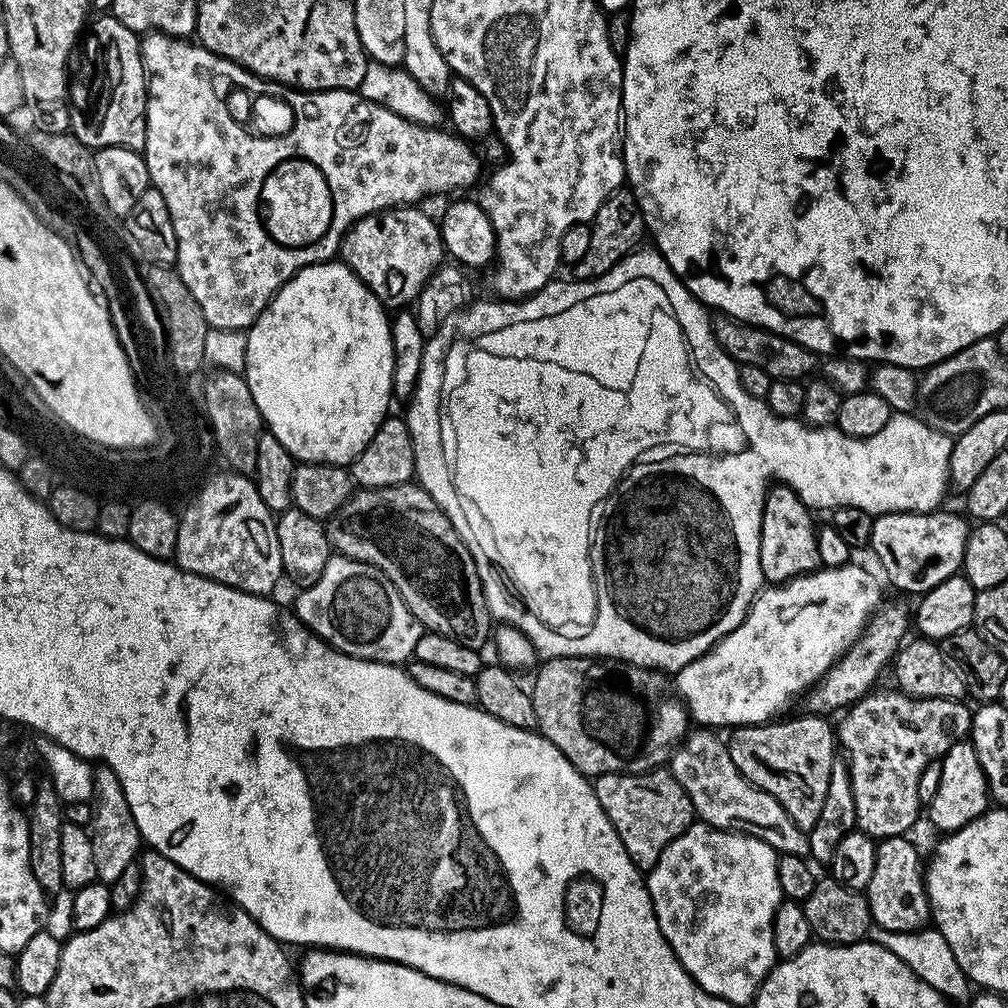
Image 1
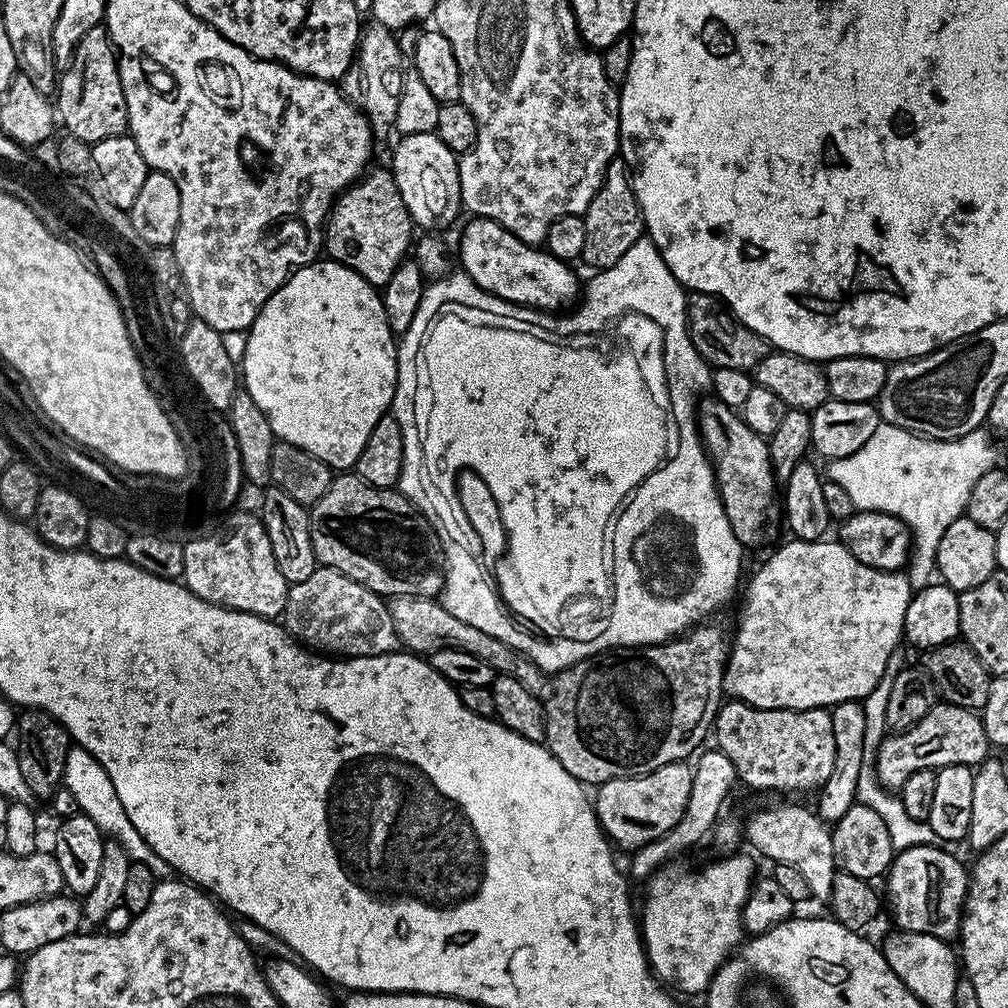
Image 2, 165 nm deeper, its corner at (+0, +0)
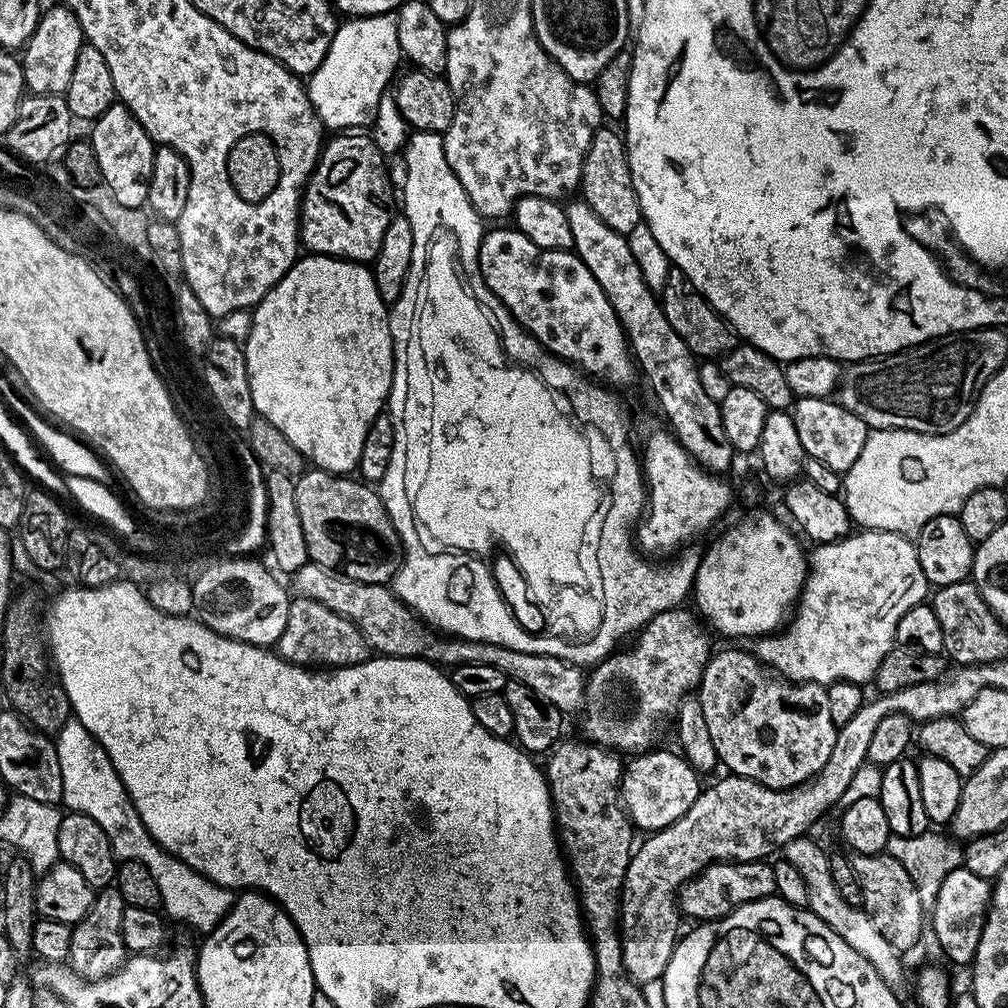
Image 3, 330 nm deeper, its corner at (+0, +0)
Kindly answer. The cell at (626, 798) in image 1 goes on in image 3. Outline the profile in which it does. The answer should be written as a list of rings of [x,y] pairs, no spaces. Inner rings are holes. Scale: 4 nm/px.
[[[649,750],[633,755],[627,761],[624,778],[620,782],[620,799],[629,820],[637,829],[645,828],[648,834],[678,822],[678,818],[694,806],[702,790],[701,777],[679,751],[660,751]]]

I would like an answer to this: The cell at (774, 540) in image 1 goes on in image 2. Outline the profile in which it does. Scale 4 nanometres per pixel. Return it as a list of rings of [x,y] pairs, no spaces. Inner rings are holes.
[[[715,398],[699,401],[698,427],[700,438],[704,442],[704,451],[708,453],[712,470],[716,474],[720,501],[726,510],[726,518],[730,518],[730,530],[734,530],[741,545],[758,543],[767,534],[768,527],[782,516],[778,481],[772,473],[767,439],[754,434],[754,430],[750,430],[750,426],[746,426],[746,422],[733,409]]]

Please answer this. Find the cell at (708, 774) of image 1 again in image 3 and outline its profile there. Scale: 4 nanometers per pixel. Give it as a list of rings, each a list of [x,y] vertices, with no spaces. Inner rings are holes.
[[[802,835],[796,840],[791,840],[782,849],[783,859],[789,860],[806,882],[808,908],[818,919],[826,922],[826,926],[830,926],[830,930],[834,930],[834,934],[838,934],[850,946],[854,946],[854,950],[858,950],[858,954],[862,954],[862,958],[866,958],[870,962],[870,966],[874,966],[874,970],[878,970],[878,974],[887,984],[899,985],[899,980],[904,976],[904,968],[900,965],[901,953],[896,952],[894,946],[890,946],[890,942],[886,942],[886,938],[882,938],[882,934],[878,934],[874,922],[870,922],[863,907],[850,906],[850,902],[846,902],[846,898],[842,898],[842,894],[838,894],[838,886],[834,886],[834,878],[830,874],[829,853],[823,852],[815,843],[820,845],[815,839]]]

